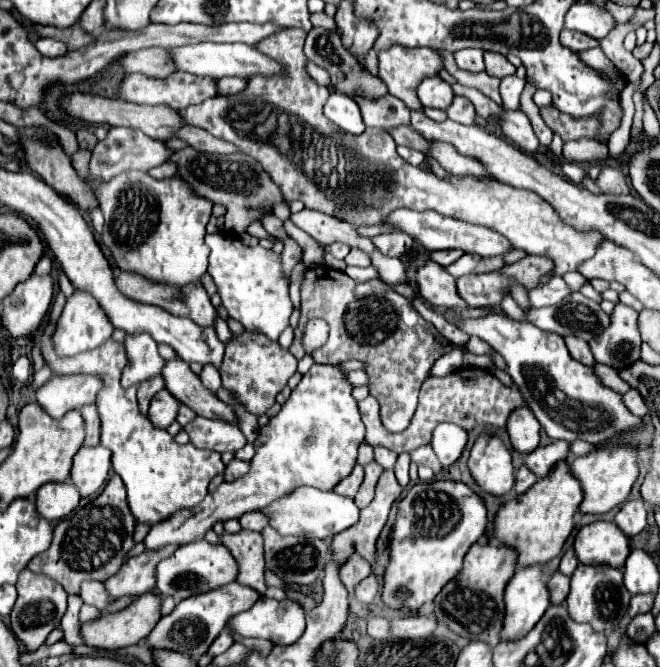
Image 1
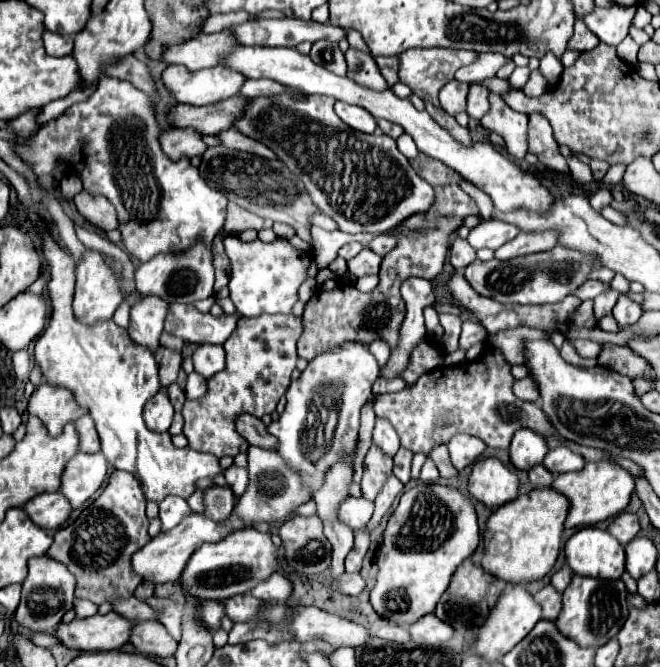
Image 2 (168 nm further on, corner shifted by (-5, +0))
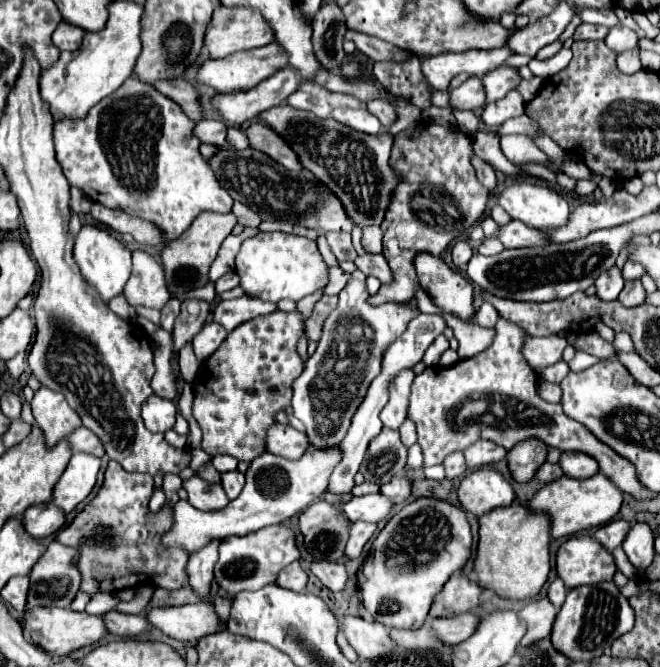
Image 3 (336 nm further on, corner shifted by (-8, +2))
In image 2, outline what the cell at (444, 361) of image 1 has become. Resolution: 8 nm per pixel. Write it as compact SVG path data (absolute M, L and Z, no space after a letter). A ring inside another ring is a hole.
M465 321L463 331L461 331L461 339L459 339L459 349L467 351L471 345L483 343L485 337L487 337L485 327L481 327L479 323L473 323L473 321Z

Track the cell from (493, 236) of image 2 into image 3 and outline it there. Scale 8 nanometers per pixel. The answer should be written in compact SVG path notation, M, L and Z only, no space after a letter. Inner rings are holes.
M512 221L504 227L500 227L498 239L508 249L512 249L512 247L546 247L546 245L550 245L550 241L548 241L550 237L544 231L526 227L520 221Z

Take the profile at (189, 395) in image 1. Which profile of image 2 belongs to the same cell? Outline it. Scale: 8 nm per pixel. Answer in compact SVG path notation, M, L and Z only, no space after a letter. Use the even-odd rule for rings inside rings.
M237 415L235 419L235 429L239 435L243 435L249 445L257 445L263 449L273 449L273 443L277 443L277 439L273 439L273 435L269 435L265 431L265 425L261 423L261 419L253 417L253 415Z

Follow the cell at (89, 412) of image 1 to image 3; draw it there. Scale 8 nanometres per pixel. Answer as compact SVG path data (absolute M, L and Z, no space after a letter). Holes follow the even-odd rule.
M80 427L76 429L70 437L68 437L68 443L70 443L70 449L74 453L82 451L82 453L90 453L90 455L96 455L96 457L102 457L104 455L104 447L102 447L102 441L88 429Z

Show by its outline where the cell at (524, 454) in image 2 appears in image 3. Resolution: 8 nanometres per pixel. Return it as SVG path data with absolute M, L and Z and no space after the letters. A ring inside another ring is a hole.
M522 441L520 445L512 447L506 457L512 479L518 483L530 481L538 467L546 461L546 451L548 447L542 441Z

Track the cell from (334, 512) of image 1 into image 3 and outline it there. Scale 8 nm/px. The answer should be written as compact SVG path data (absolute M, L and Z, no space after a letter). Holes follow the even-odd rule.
M370 493L370 495L362 495L362 497L352 497L352 501L348 501L344 505L344 513L348 515L348 519L352 523L354 521L378 523L378 521L386 519L390 511L392 511L392 501L382 493Z

